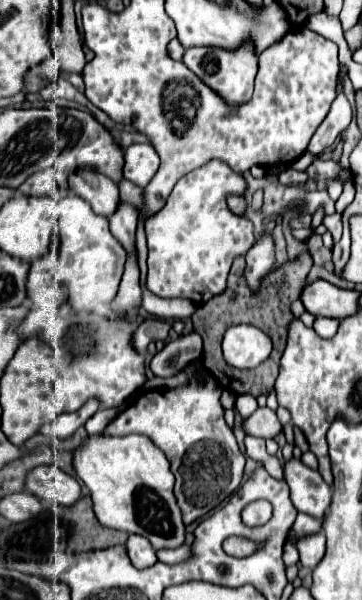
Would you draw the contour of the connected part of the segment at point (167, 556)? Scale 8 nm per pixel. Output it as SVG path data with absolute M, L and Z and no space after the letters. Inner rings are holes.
M185 544L179 546L179 548L173 548L173 550L165 548L165 550L159 550L159 552L157 552L157 558L159 558L161 562L167 562L167 564L183 562L187 556L189 556L189 546L185 546Z

